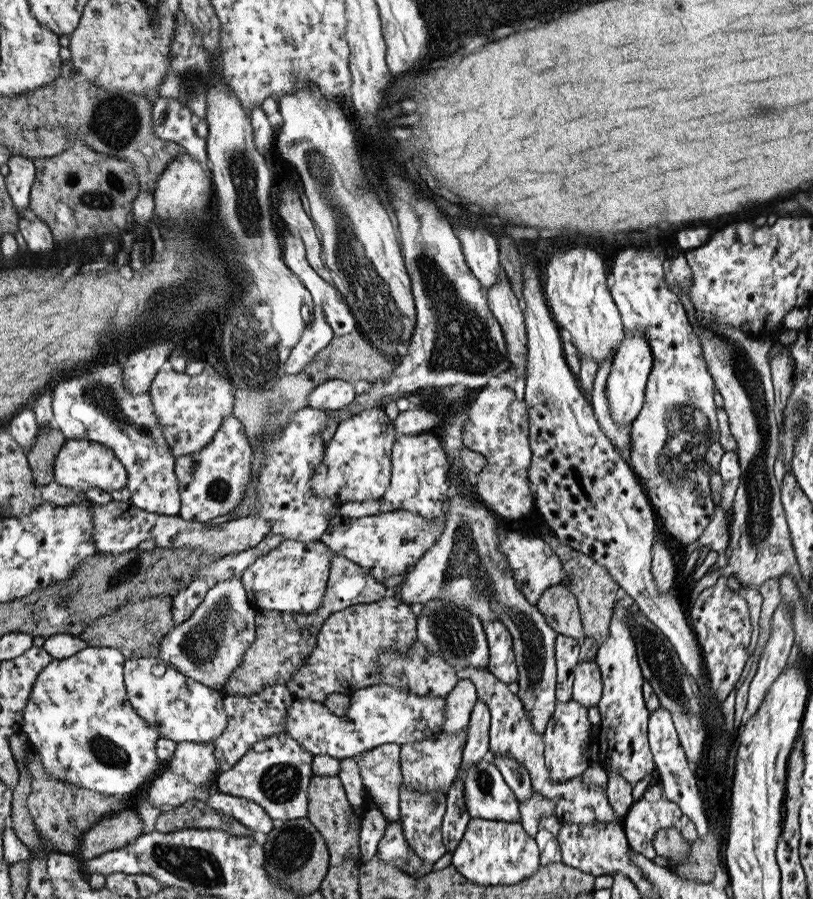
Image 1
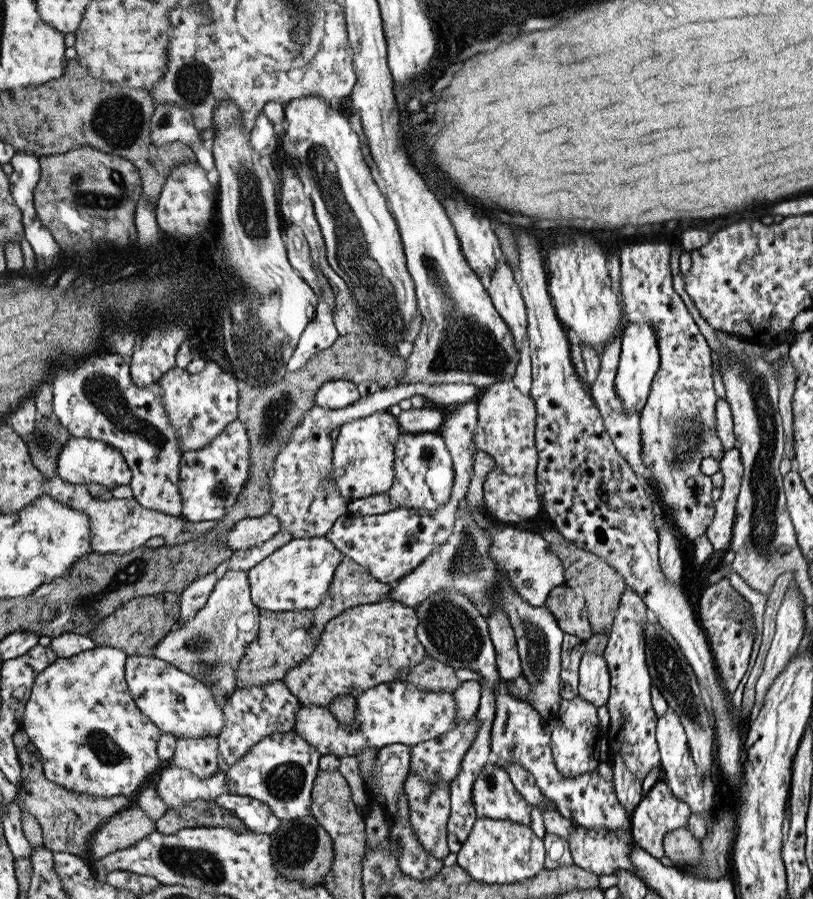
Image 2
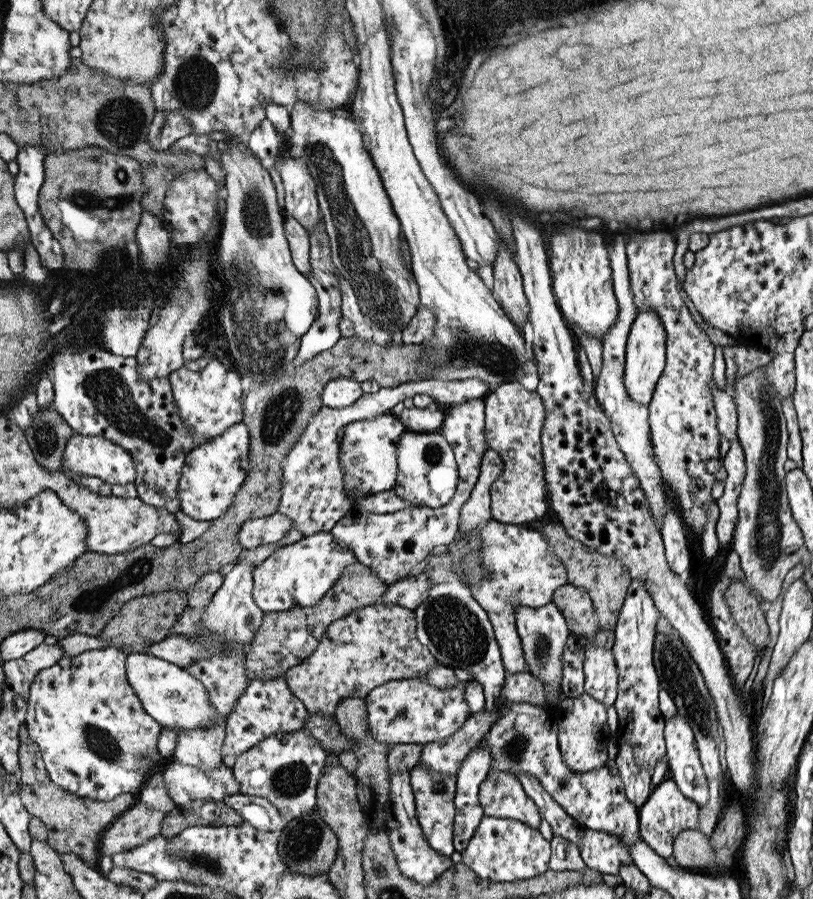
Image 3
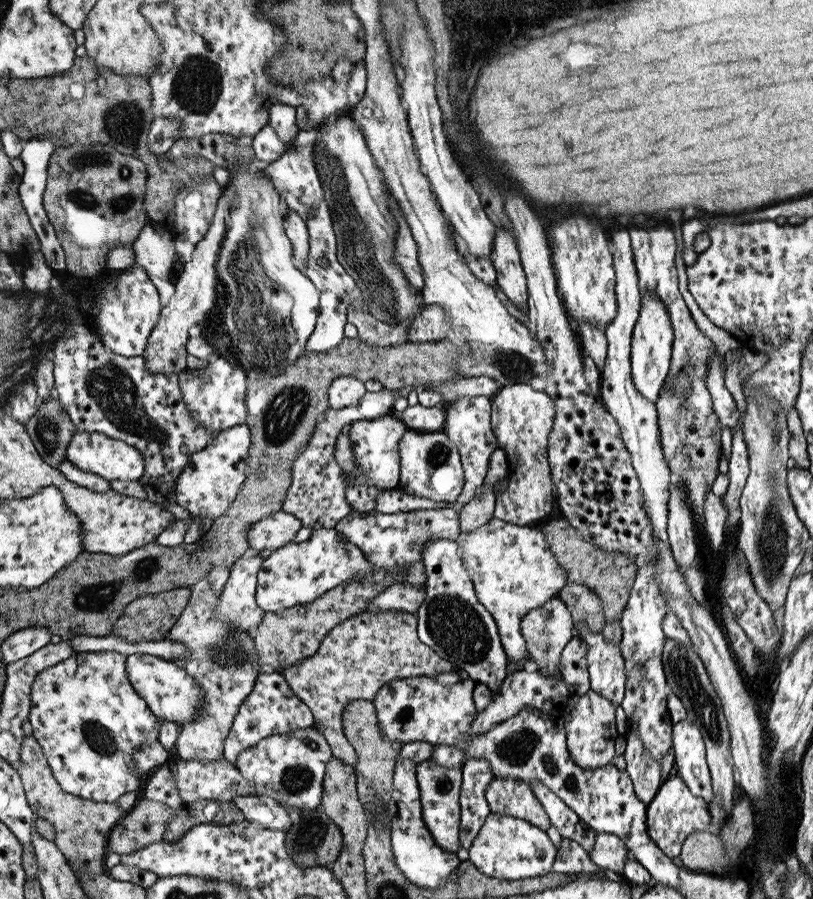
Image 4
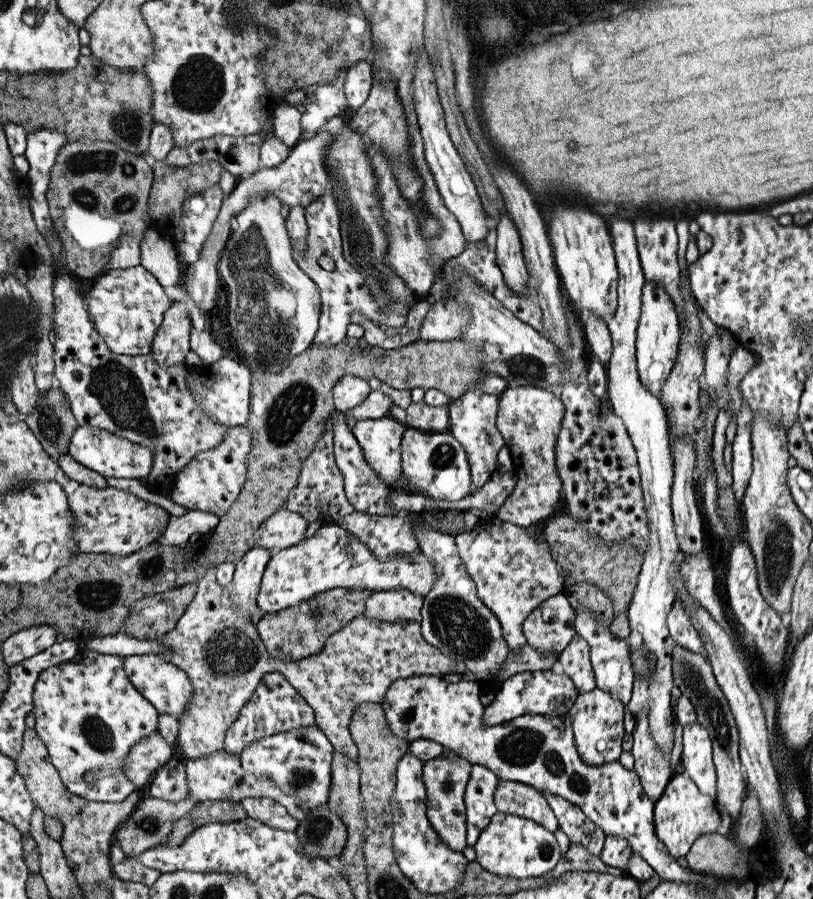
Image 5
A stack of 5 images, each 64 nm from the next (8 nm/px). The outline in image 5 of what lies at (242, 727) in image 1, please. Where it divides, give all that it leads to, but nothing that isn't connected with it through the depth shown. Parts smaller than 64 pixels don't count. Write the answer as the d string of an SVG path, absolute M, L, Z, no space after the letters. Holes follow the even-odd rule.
M267 672L259 680L249 702L245 702L245 706L239 710L237 720L227 730L223 750L239 756L243 752L243 748L247 748L255 740L261 740L261 738L273 736L273 734L281 734L281 732L289 732L289 730L301 728L301 726L313 726L313 724L315 724L315 712L311 706L307 706L305 698L301 698L297 694L297 690L285 680L283 674Z

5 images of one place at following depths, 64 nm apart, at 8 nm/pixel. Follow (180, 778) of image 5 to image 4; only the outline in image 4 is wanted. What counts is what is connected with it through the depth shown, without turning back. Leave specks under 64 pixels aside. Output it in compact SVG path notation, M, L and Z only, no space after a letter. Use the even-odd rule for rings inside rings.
M165 762L157 770L153 770L153 774L145 780L143 800L159 802L171 810L179 810L183 806L183 802L179 800L179 792L175 790L173 770L175 770L173 762Z

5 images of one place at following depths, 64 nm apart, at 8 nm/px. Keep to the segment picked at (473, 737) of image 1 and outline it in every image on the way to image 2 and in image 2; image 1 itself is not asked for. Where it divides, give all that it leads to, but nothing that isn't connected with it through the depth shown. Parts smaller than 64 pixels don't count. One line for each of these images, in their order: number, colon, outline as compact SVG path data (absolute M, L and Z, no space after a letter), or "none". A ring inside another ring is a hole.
2: M441 590L433 596L429 596L429 600L423 600L417 608L417 626L415 626L415 638L425 646L427 658L423 664L417 664L415 668L411 668L411 672L403 674L403 682L415 684L421 690L431 690L431 692L453 692L457 690L457 686L461 684L455 678L455 670L457 668L469 668L473 672L477 672L483 680L481 684L481 702L479 708L475 712L475 718L479 720L479 728L477 734L471 742L471 746L467 748L463 760L461 760L461 768L459 774L455 776L455 780L451 782L451 820L449 820L449 850L453 854L459 852L461 844L465 842L475 818L475 810L471 804L471 786L475 782L475 778L481 774L483 766L487 764L487 754L489 754L489 730L491 730L491 722L493 722L493 714L495 714L495 702L493 702L493 686L497 682L501 682L499 672L495 668L495 650L489 638L489 626L485 616L469 602L467 596L463 596L461 592L447 592Z

